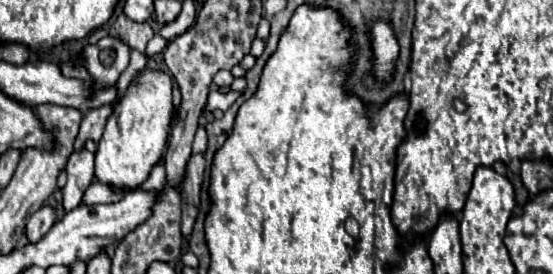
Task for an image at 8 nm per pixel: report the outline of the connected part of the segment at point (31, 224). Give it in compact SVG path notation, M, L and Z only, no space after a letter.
M42 206L32 214L32 218L26 224L26 236L30 240L40 240L56 222L56 210L52 206Z

